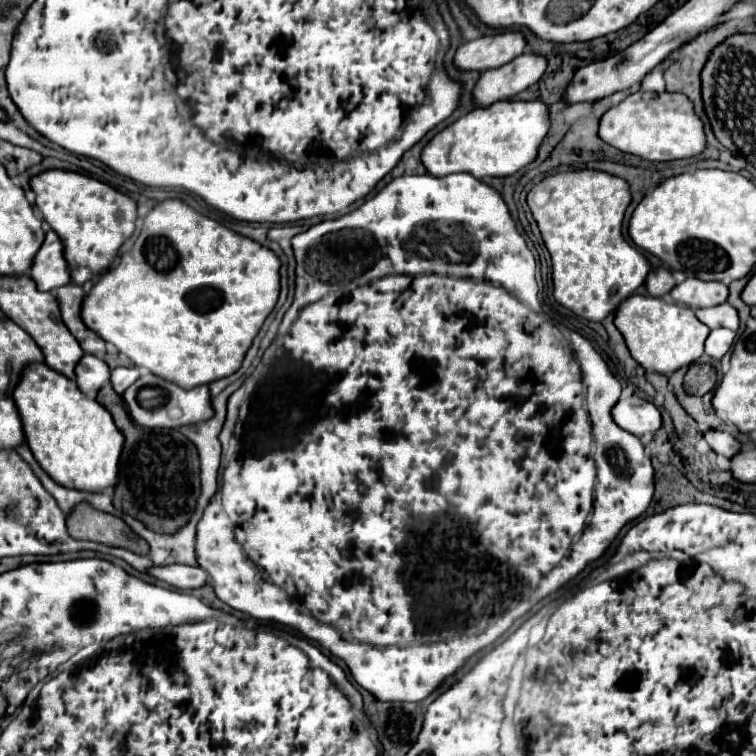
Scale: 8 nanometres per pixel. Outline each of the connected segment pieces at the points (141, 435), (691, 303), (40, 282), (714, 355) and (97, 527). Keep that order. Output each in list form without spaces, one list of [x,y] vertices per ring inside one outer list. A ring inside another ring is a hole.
[[[106,382],[96,398],[114,418],[118,430],[122,430],[126,442],[120,456],[120,480],[114,488],[114,500],[120,502],[122,512],[140,520],[146,528],[158,534],[176,534],[186,522],[190,522],[200,496],[200,462],[196,446],[178,430],[142,428],[128,416],[124,398],[114,392]]]
[[[686,278],[684,282],[674,286],[670,296],[676,304],[682,304],[694,310],[710,308],[726,300],[728,286],[722,282],[702,282],[698,278]]]
[[[54,230],[46,232],[46,240],[42,248],[38,250],[34,264],[32,264],[32,278],[38,286],[38,290],[56,290],[60,286],[66,286],[70,282],[68,264],[62,252],[62,242]]]
[[[718,328],[718,330],[712,330],[708,340],[706,340],[706,354],[712,358],[712,360],[720,360],[732,346],[734,342],[734,332],[732,330],[726,330],[726,328]]]
[[[78,504],[68,516],[68,534],[76,540],[94,540],[114,548],[134,550],[134,554],[146,554],[148,544],[122,520],[88,504]]]

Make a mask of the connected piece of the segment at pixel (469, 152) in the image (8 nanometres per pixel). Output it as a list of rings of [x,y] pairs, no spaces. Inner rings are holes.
[[[498,100],[490,106],[468,112],[466,116],[458,118],[456,122],[446,126],[442,132],[438,132],[422,150],[422,162],[428,170],[428,174],[432,174],[432,176],[446,176],[446,174],[454,174],[454,172],[470,172],[478,180],[482,180],[486,176],[512,176],[514,172],[518,172],[520,168],[524,168],[536,160],[540,144],[550,132],[550,124],[552,122],[550,122],[548,104],[544,104],[540,100],[530,100],[530,102]]]

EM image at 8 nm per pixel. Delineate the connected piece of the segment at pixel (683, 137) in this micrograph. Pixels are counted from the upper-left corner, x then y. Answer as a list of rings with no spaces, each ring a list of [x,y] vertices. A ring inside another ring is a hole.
[[[644,92],[630,94],[620,104],[612,106],[600,120],[598,136],[610,146],[654,162],[692,158],[706,150],[704,122],[696,116],[694,104],[686,94],[678,92]]]

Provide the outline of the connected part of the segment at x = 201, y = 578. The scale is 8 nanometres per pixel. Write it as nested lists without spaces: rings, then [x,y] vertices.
[[[186,564],[158,566],[158,568],[152,568],[150,574],[174,588],[180,588],[180,590],[202,588],[208,580],[206,570],[202,570],[200,566],[186,566]]]

